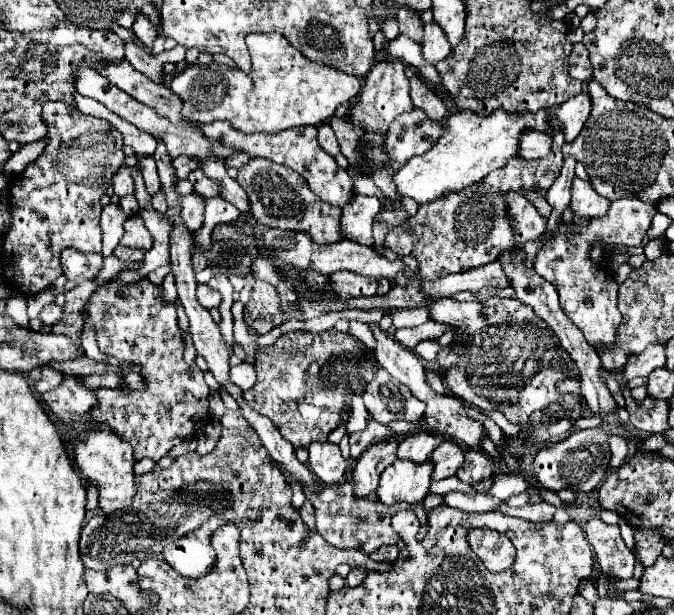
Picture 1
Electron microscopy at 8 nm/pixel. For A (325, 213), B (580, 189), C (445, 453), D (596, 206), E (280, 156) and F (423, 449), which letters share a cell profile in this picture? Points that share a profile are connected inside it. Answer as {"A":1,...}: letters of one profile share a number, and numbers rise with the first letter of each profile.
{"A":1,"B":2,"C":3,"D":2,"E":4,"F":5}

